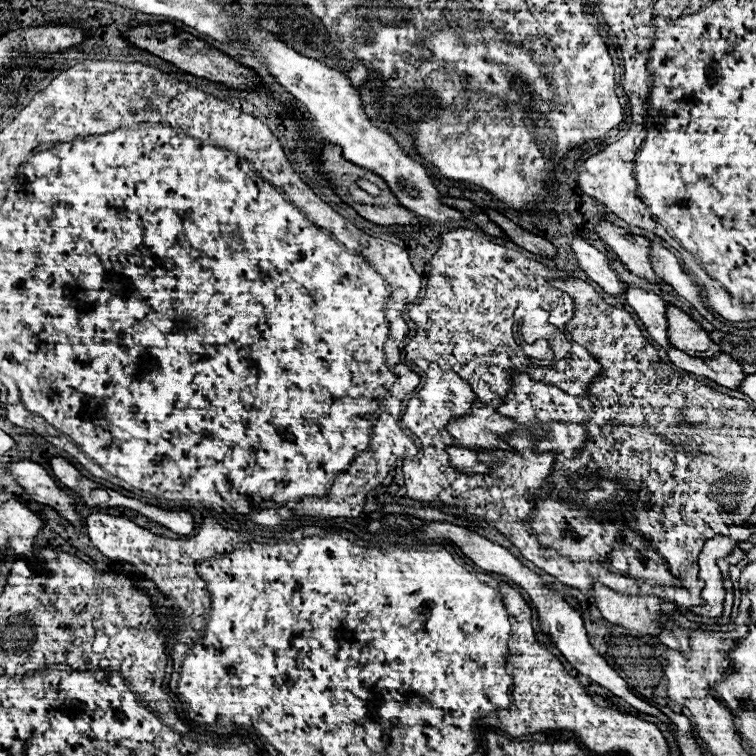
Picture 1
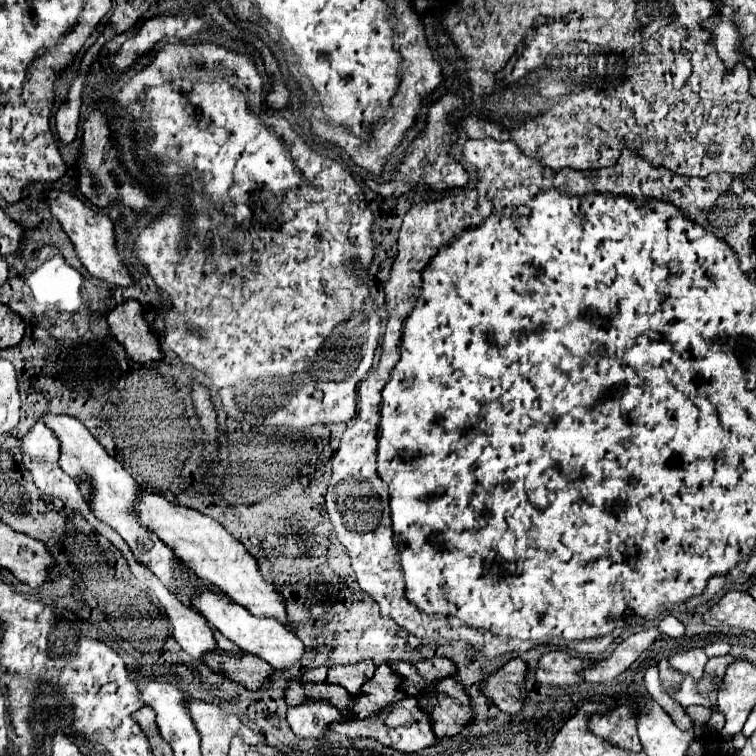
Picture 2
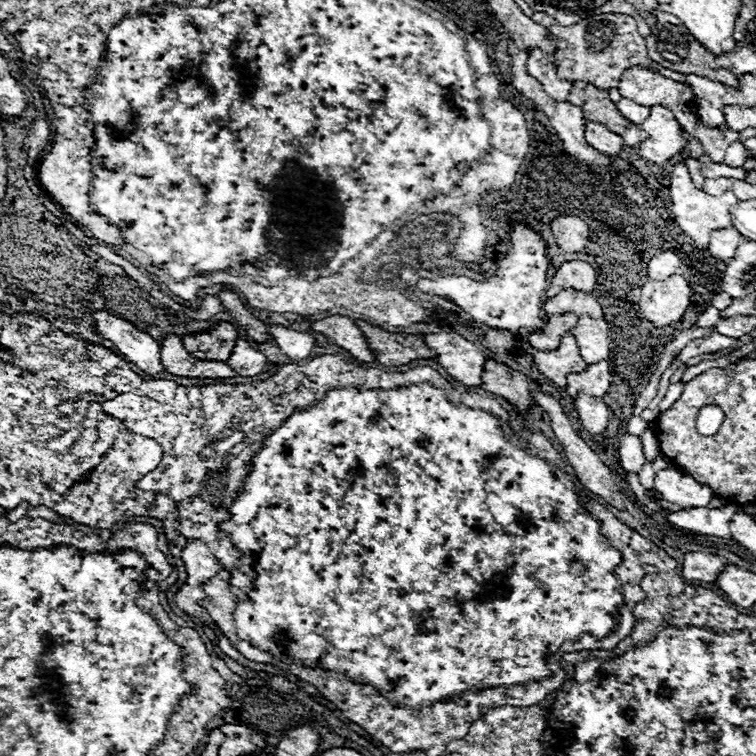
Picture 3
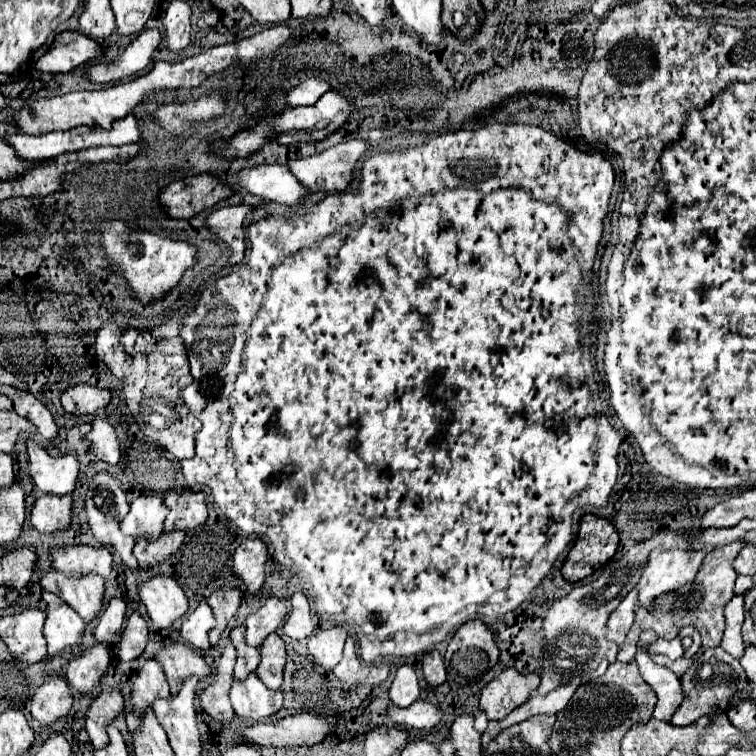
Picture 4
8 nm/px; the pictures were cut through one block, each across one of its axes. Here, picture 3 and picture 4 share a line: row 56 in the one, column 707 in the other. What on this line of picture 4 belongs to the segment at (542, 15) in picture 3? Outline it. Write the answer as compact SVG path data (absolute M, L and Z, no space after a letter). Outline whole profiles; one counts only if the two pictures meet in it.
M736 542L736 544L720 546L720 548L714 548L712 552L708 552L696 580L688 588L680 588L680 592L676 596L664 596L664 600L660 600L660 604L656 604L656 612L644 612L644 608L638 608L636 620L634 620L634 624L626 636L626 642L618 650L618 660L620 662L634 660L638 636L642 630L648 630L648 628L654 628L654 632L658 636L672 640L678 636L678 630L682 626L694 626L702 636L702 650L720 646L722 632L724 632L724 606L734 596L736 572L732 568L732 562L738 556L738 552L742 550L742 546L744 544Z

